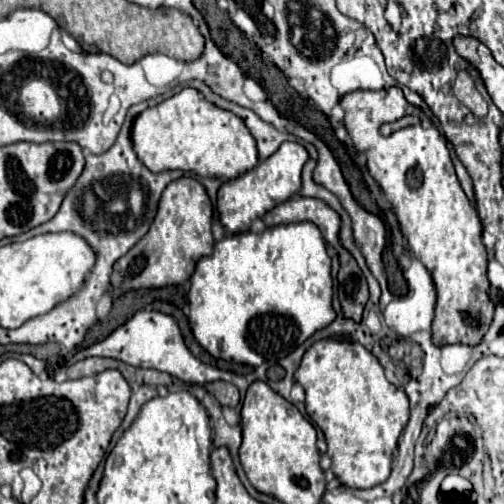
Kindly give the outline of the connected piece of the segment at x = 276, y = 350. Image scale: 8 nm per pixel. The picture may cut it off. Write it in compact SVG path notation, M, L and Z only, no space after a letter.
M298 222L298 224L282 224L282 226L272 226L266 228L262 234L252 234L252 232L242 232L242 234L234 234L234 236L226 236L222 238L222 242L218 242L214 246L212 256L202 258L196 264L196 272L190 278L190 290L188 290L188 304L190 304L190 314L188 314L188 322L192 328L194 338L198 340L198 344L214 358L222 358L222 360L232 360L232 362L240 362L240 364L250 364L250 366L260 366L264 362L274 364L274 360L280 360L284 356L288 356L290 352L294 352L300 344L304 344L314 332L326 328L332 320L334 320L334 310L332 310L332 274L330 274L330 258L326 252L326 244L324 238L320 234L320 230L310 224L310 222Z

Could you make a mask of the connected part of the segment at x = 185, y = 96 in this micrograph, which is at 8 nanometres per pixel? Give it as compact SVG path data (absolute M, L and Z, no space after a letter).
M184 88L158 106L144 110L134 122L132 140L138 158L150 172L182 170L230 180L258 164L256 140L246 124L236 114L206 102L194 88Z

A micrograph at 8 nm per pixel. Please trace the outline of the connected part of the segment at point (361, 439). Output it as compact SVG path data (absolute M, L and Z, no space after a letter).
M320 340L302 358L300 368L294 374L296 382L306 392L306 412L320 426L328 444L328 456L332 458L330 470L346 488L366 490L382 484L392 470L392 452L396 450L398 436L408 422L408 396L398 390L384 374L380 362L360 344L348 340Z

